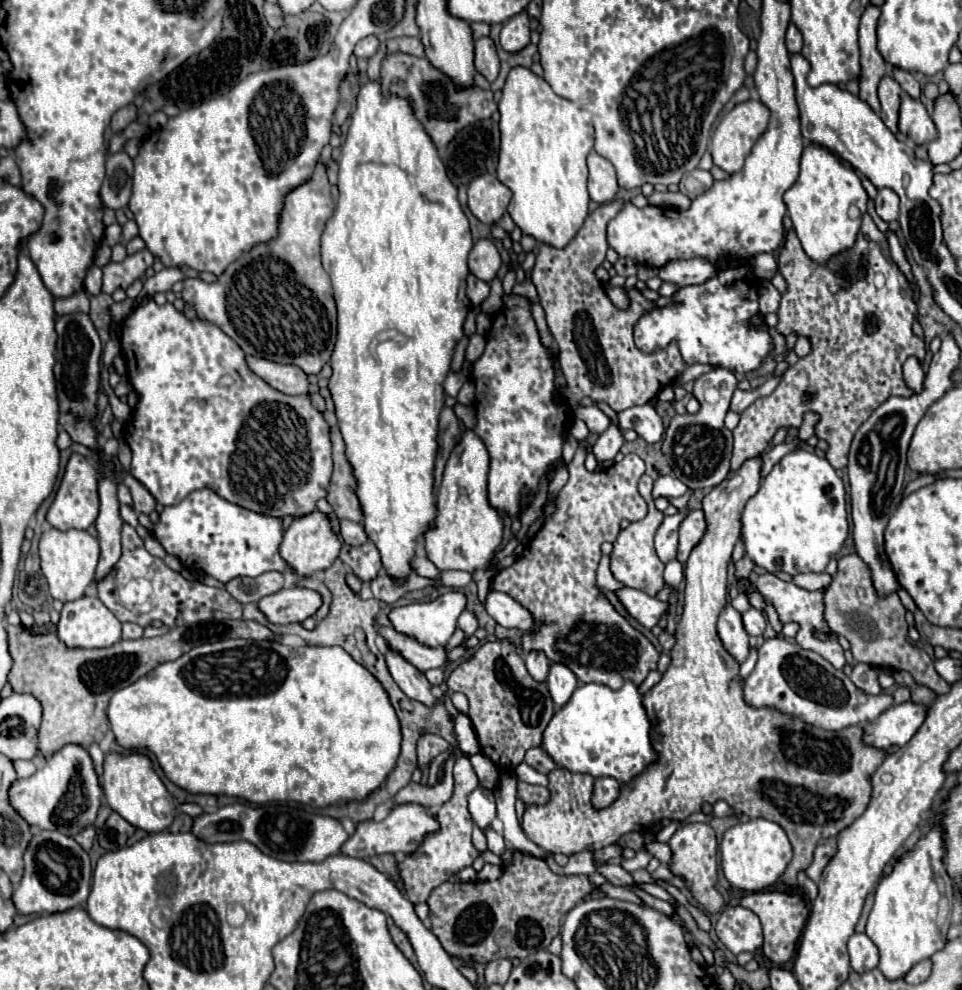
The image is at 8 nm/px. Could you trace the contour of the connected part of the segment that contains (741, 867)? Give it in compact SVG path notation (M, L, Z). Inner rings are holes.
M757 818L731 826L721 840L721 868L731 886L745 892L767 890L791 862L791 844L785 830L769 820Z

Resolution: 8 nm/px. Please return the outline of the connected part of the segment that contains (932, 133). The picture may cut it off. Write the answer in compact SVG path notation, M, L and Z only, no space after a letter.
M905 92L901 94L901 112L899 112L899 130L907 134L915 144L925 144L937 136L935 124L929 118L925 106L919 100L913 100Z

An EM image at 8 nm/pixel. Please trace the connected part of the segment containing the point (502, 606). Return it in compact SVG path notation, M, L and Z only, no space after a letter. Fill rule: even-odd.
M489 590L485 598L485 610L487 614L501 626L505 628L517 628L517 630L529 630L535 626L531 614L517 604L511 596L503 592Z

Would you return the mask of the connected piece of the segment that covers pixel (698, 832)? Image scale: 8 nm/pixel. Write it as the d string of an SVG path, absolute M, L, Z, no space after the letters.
M693 822L693 824L685 824L679 826L677 832L673 834L673 838L669 840L669 848L673 852L673 860L671 860L671 870L677 876L685 876L695 900L699 904L703 904L707 908L707 912L721 912L723 906L723 898L721 894L713 888L717 882L718 861L717 861L717 838L715 830L709 824L703 822Z

